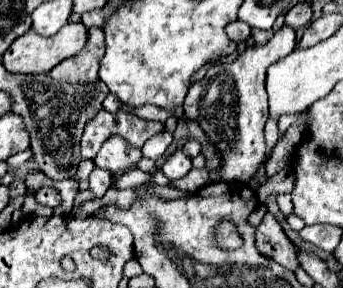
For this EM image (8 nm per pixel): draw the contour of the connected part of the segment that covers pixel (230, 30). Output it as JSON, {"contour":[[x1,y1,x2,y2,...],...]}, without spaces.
{"contour":[[239,20,227,24,225,32,227,32,227,36,229,36,233,42,237,42,237,44,251,38,251,28,249,28,245,22,239,22]]}

